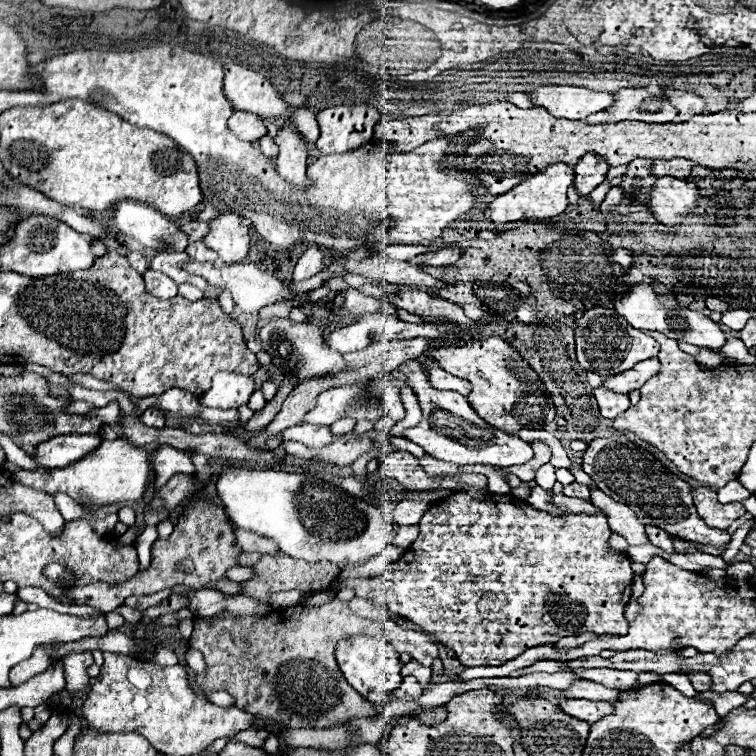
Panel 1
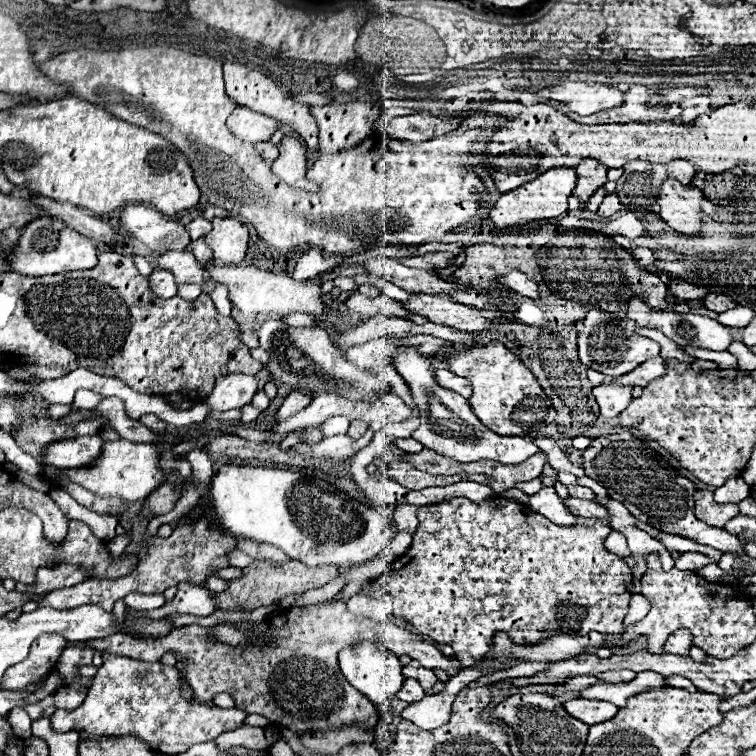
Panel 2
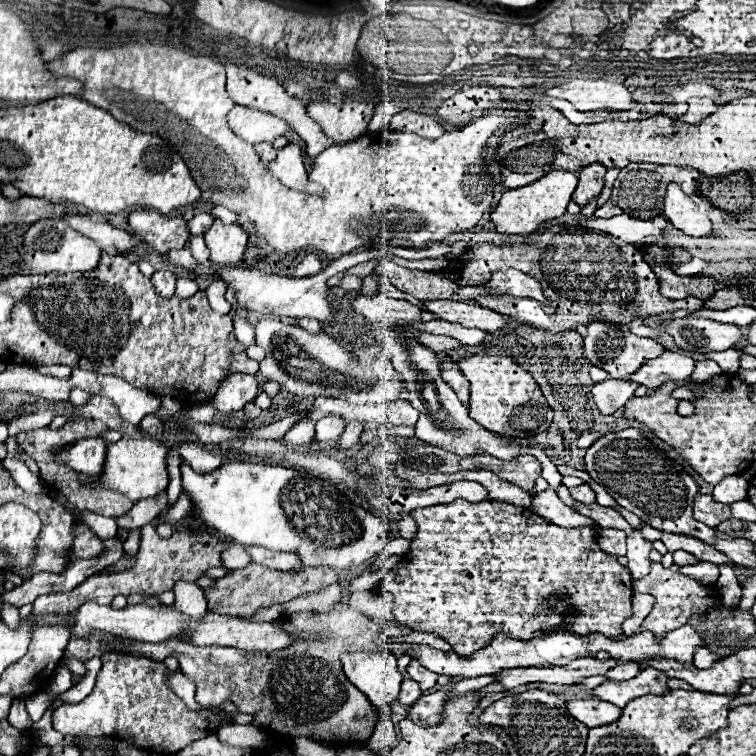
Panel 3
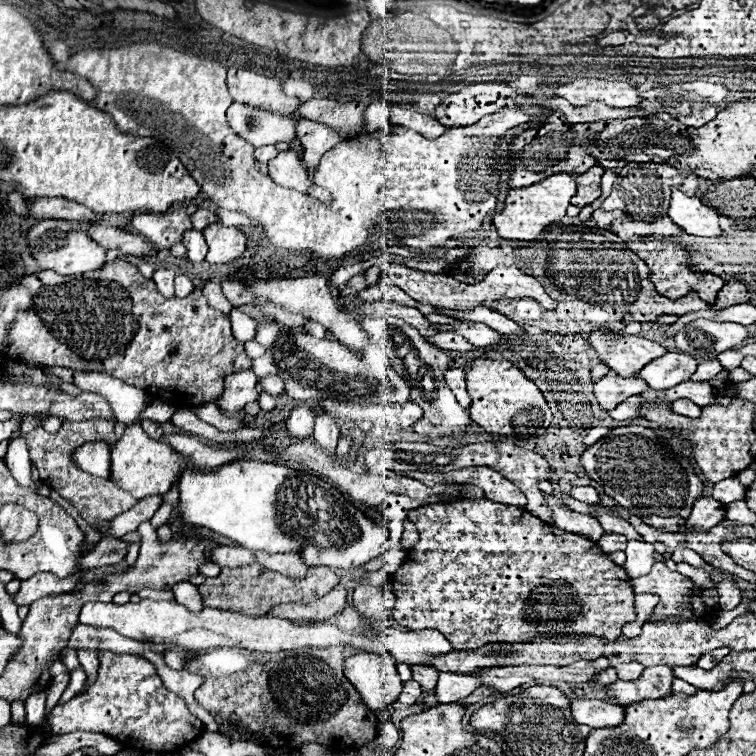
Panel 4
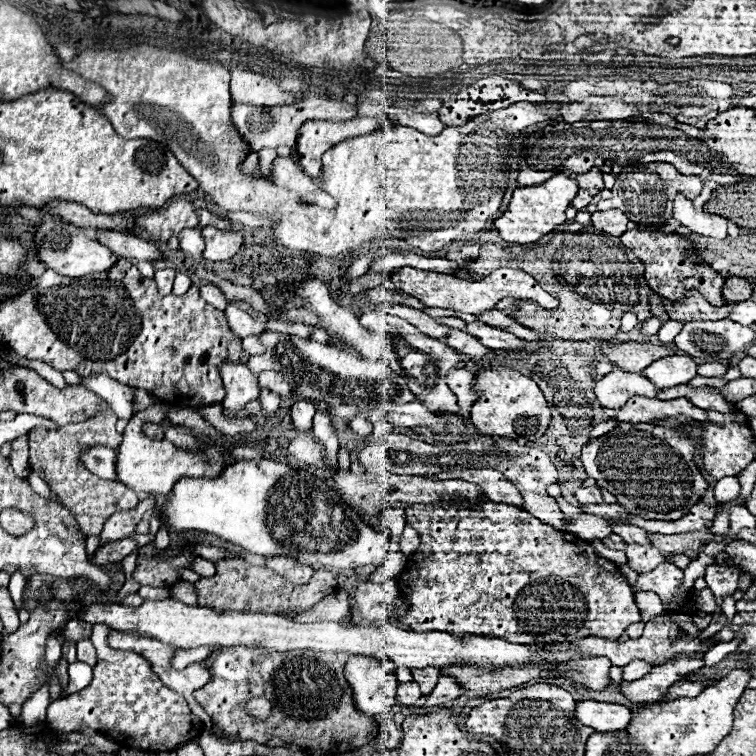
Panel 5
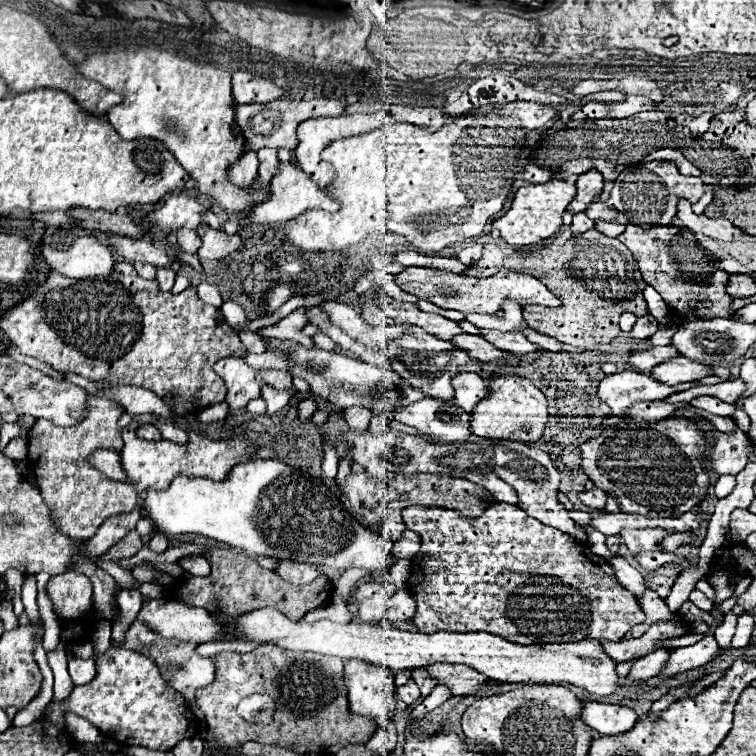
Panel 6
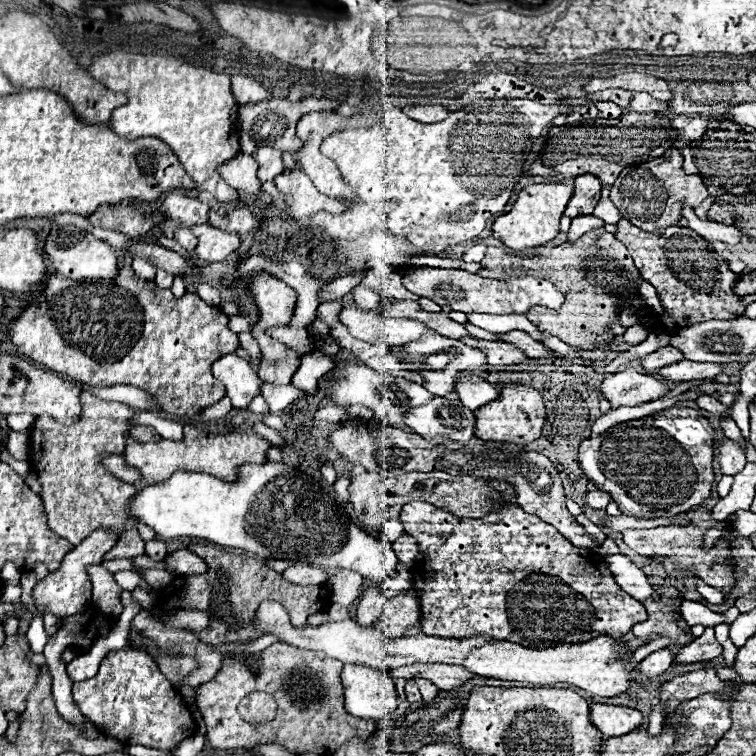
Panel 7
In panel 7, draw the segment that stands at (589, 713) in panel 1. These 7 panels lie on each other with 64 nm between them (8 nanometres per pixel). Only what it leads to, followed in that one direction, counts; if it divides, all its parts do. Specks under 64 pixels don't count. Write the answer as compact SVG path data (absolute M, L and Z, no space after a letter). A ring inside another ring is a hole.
M590 704L592 724L606 736L622 736L642 724L642 712L628 706Z

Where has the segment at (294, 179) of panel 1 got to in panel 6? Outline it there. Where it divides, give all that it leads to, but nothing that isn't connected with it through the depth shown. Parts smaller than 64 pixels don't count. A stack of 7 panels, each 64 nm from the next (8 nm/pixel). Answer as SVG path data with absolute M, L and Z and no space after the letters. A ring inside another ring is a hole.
M280 162L280 172L272 178L270 188L274 200L268 206L276 206L276 222L286 222L310 208L338 210L336 200L326 200L326 194L292 162Z

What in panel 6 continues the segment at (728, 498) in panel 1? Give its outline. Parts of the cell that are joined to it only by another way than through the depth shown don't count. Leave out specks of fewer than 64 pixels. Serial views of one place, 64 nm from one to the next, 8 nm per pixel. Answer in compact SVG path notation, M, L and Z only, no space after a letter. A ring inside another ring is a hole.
M720 476L720 480L718 480L716 486L714 486L714 494L716 494L718 498L726 498L726 496L732 492L734 486L736 486L736 480L734 480L732 476Z

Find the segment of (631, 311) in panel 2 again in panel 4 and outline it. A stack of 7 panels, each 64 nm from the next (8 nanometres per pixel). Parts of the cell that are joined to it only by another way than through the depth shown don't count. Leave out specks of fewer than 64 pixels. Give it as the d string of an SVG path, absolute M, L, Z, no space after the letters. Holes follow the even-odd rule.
M698 318L676 332L676 346L700 360L714 360L724 350L740 348L748 338L748 330L740 324Z

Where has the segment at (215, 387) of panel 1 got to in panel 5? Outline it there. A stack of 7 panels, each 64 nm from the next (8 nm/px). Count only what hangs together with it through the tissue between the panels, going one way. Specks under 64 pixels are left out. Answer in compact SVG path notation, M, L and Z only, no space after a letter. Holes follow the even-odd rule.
M232 362L222 364L220 374L224 380L224 388L226 388L226 396L220 402L224 410L238 412L248 402L258 400L260 396L258 378L248 370L246 364L232 364Z

